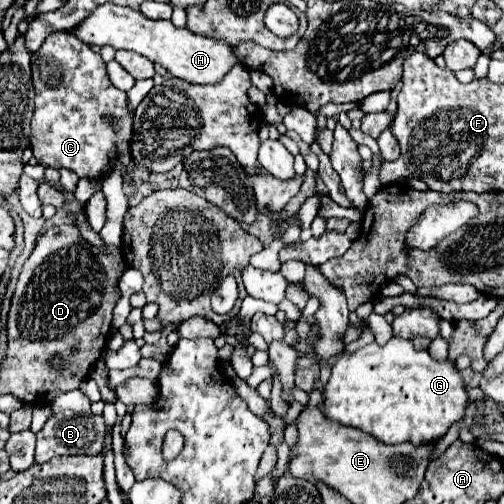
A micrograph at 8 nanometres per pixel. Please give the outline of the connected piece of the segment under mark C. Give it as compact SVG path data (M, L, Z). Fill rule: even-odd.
M51 33L47 37L47 41L41 45L41 49L37 53L33 53L31 57L31 69L33 69L33 87L35 87L35 113L31 119L31 149L33 149L33 157L37 159L39 165L43 167L53 167L53 169L69 169L73 173L77 173L79 179L103 179L105 175L109 175L115 167L129 167L133 165L133 155L129 153L131 149L131 139L133 139L133 109L127 103L127 93L119 91L111 85L107 71L105 71L105 61L101 59L99 53L93 53L89 45L85 45L81 39L77 39L73 33ZM111 149L117 149L117 159L111 159Z

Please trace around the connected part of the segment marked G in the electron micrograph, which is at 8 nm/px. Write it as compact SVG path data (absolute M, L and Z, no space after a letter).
M393 337L383 347L377 343L369 343L355 353L341 355L335 361L331 369L331 379L323 387L321 411L331 421L357 427L385 445L397 445L403 441L419 445L423 441L435 441L443 437L447 429L465 415L467 403L469 399L463 379L449 361L435 361L427 351L417 351L411 341Z

